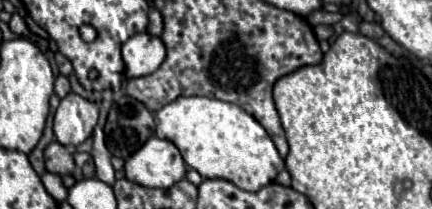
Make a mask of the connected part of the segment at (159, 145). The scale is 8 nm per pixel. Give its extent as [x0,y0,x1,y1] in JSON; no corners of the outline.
[125,139,187,187]

